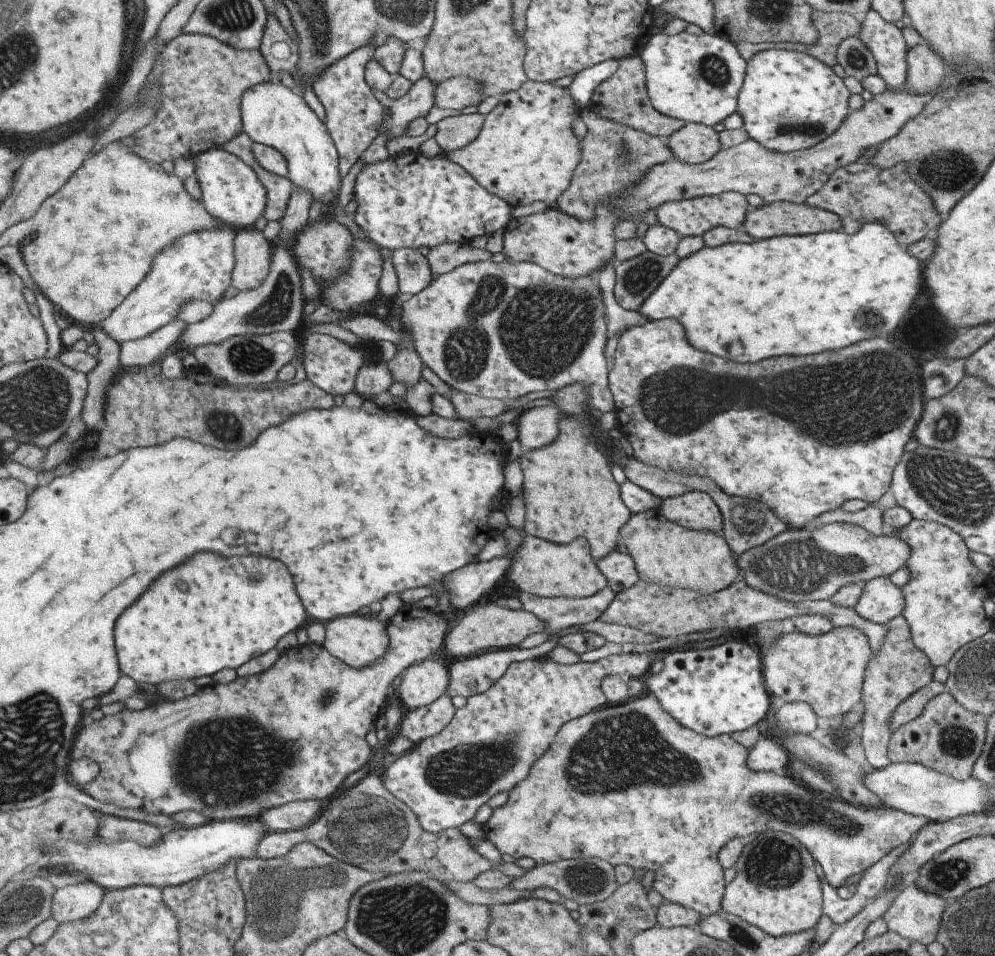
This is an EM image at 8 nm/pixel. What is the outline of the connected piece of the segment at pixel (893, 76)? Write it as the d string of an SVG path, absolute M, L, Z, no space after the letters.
M873 9L860 21L858 39L869 49L876 62L876 74L889 91L897 91L906 77L906 42L901 30L888 23Z

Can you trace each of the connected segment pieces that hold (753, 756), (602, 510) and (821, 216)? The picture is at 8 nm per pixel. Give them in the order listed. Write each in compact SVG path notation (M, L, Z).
M763 734L760 739L748 749L746 763L754 771L771 771L787 775L790 761L789 752L772 736Z
M575 383L556 391L552 398L553 405L560 407L566 415L560 420L560 435L554 443L540 449L524 449L520 457L520 468L523 470L524 481L520 498L525 503L527 534L541 537L559 544L569 544L576 538L586 538L591 546L592 553L597 561L607 556L617 544L617 532L621 526L630 520L630 510L625 503L619 500L619 486L609 472L609 458L597 446L593 434L593 425L597 425L592 417L592 394L585 383Z
M767 203L745 215L741 226L755 241L776 237L779 235L814 235L827 231L839 231L842 220L835 213L813 208L806 203Z

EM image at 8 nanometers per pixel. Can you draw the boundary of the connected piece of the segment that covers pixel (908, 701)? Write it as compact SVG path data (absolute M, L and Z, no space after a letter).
M929 681L929 684L916 690L908 696L901 704L898 704L890 718L890 727L895 730L898 726L917 718L921 714L923 707L935 695L947 690L943 683Z

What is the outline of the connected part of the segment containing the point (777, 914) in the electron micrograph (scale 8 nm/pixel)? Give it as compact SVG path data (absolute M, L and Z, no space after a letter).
M764 829L745 843L738 856L735 877L724 888L722 910L742 918L771 936L803 932L814 928L822 916L821 884L813 867L813 857L804 846L783 831Z

